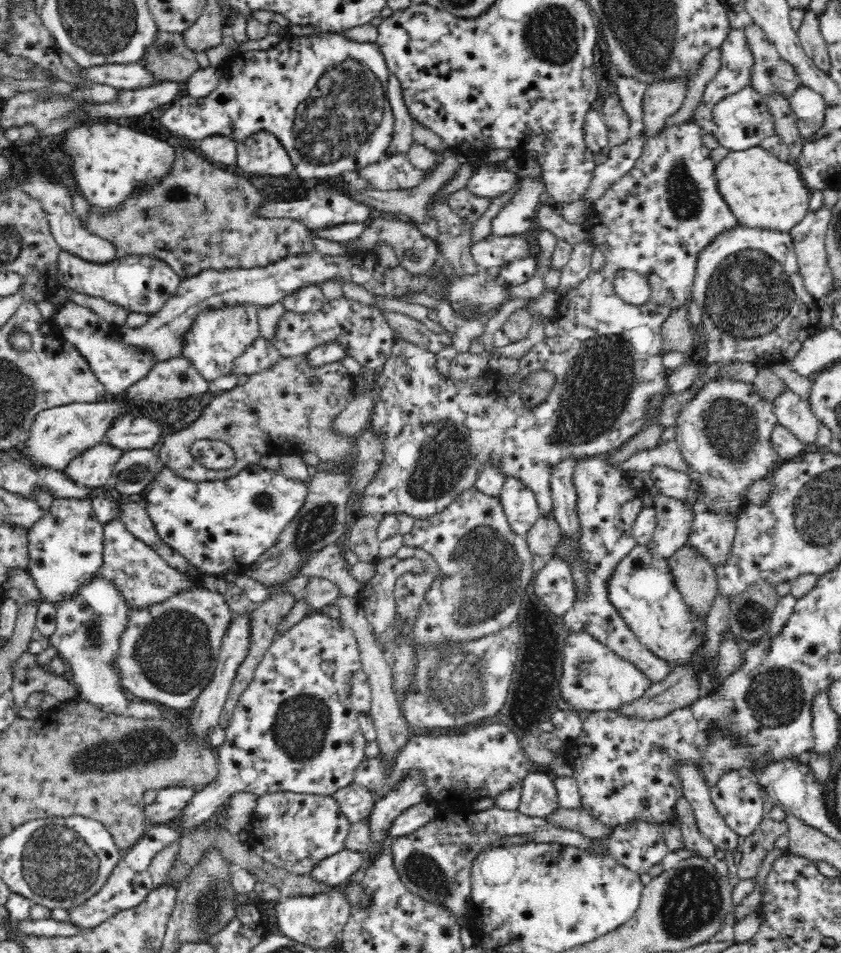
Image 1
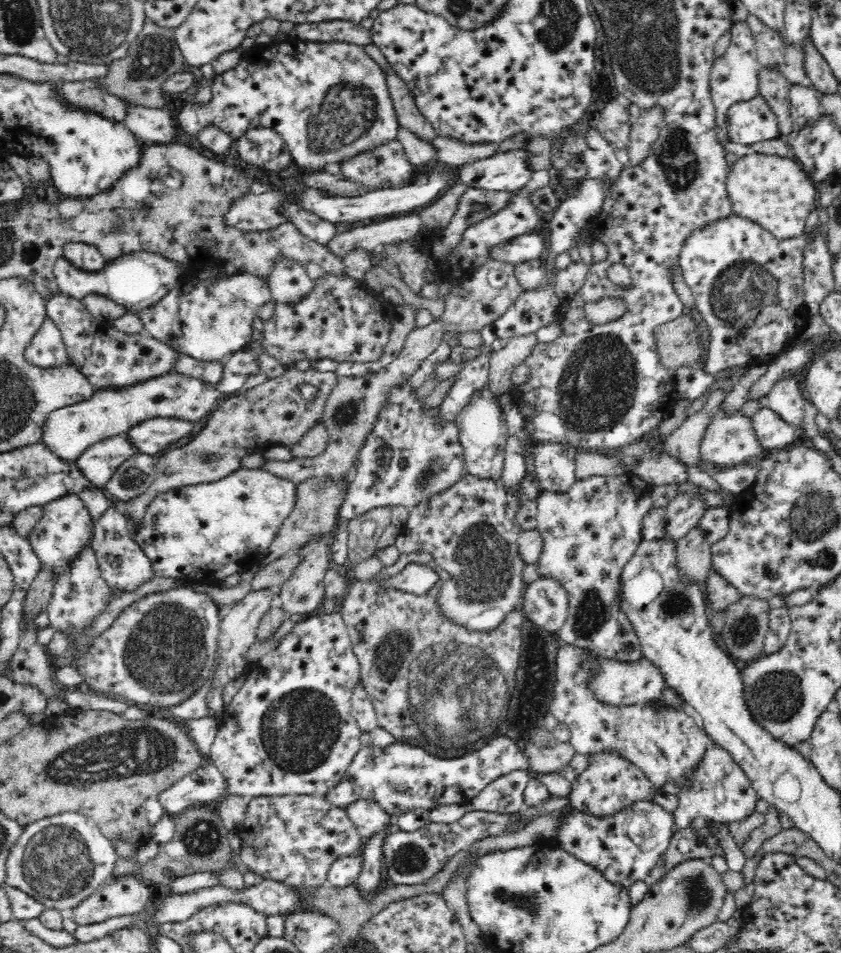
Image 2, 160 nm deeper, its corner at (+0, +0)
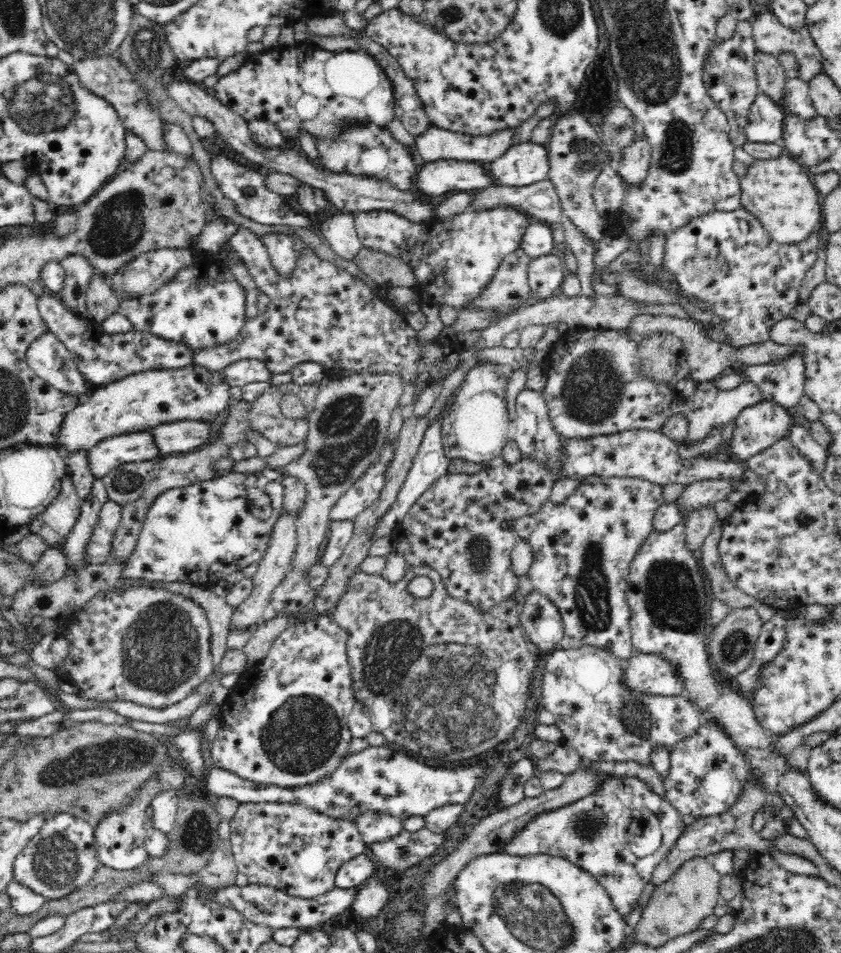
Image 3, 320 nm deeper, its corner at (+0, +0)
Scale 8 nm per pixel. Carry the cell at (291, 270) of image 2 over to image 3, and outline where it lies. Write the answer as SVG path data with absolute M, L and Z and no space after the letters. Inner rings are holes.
M277 231L267 232L260 237L270 253L274 269L282 276L286 276L288 272L292 272L295 268L295 250L294 242L289 235Z

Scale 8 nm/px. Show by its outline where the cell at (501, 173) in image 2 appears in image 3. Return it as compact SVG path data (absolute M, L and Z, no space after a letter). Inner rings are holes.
M530 140L512 145L498 160L486 165L497 184L530 186L547 179L549 156L546 146Z

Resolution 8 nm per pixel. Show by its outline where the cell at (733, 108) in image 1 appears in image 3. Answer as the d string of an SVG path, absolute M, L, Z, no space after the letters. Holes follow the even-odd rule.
M760 92L750 109L750 124L744 130L749 143L782 143L786 112L770 96Z

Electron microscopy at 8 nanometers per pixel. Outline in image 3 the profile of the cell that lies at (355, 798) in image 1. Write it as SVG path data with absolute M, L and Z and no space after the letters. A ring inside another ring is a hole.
M365 812L356 817L356 828L366 844L382 842L398 836L403 830L403 820L384 813Z

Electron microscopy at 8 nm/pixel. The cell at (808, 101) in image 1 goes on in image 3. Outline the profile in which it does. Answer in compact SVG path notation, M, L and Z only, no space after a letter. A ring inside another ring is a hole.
M789 76L785 82L780 105L789 114L803 120L817 116L813 100L809 95L809 83L795 76Z

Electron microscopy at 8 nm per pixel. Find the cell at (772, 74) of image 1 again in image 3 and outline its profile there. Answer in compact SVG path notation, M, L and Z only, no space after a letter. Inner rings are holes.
M769 9L761 10L751 21L756 50L778 57L792 53L798 57L799 69L795 77L809 83L823 72L824 58L816 47L807 26L793 30L783 26Z

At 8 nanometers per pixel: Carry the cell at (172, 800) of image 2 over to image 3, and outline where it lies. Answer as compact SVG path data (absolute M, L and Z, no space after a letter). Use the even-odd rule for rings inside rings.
M385 746L369 747L356 754L351 754L342 759L338 768L320 780L304 786L284 788L274 784L256 784L246 780L229 770L214 767L206 772L205 787L203 793L211 799L218 796L230 797L239 803L288 803L302 804L312 811L331 816L336 820L355 822L356 817L365 812L384 813L402 820L411 816L426 816L431 810L444 805L462 805L470 798L472 790L476 786L480 776L484 776L484 765L464 766L463 768L446 769L442 767L430 767L420 763L406 752L388 748Z

